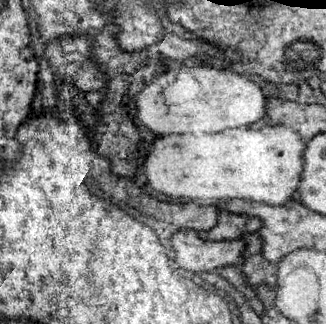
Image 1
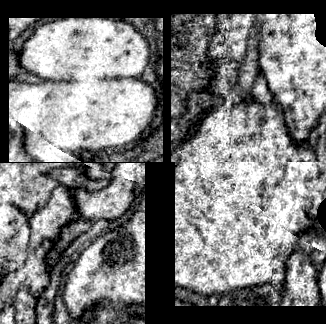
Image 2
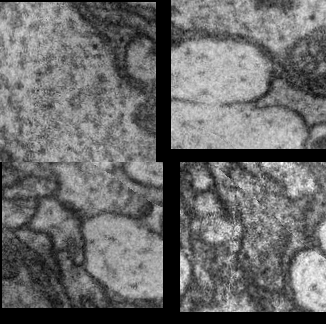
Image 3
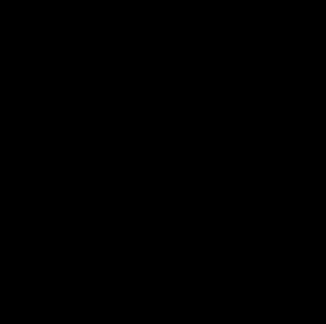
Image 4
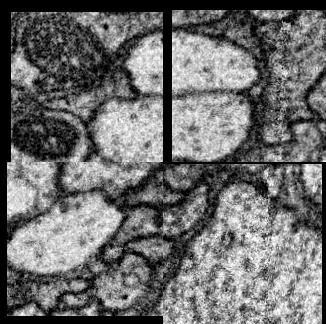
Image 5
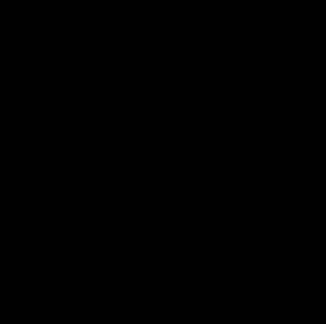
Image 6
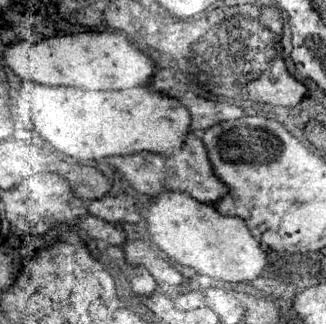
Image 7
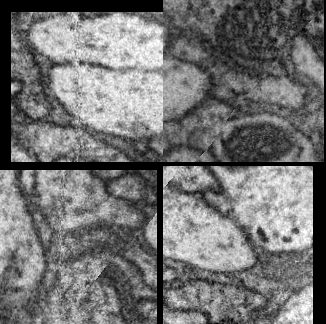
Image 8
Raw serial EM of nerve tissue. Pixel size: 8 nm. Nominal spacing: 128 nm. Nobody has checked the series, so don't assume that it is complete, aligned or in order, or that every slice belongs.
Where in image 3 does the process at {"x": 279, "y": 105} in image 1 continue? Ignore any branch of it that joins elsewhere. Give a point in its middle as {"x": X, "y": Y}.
{"x": 315, "y": 110}

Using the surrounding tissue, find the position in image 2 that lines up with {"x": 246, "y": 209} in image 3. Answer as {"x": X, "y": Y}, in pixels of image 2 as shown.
{"x": 211, "y": 32}

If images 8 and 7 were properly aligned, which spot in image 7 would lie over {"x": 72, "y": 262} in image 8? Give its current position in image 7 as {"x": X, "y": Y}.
{"x": 38, "y": 282}

